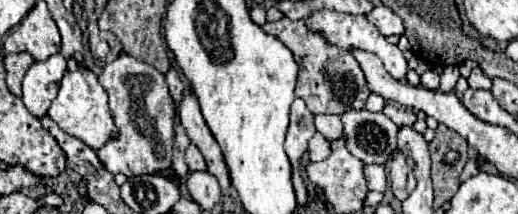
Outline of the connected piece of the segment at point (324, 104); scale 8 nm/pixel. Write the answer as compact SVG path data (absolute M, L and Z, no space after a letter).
M284 17L276 23L264 23L262 29L264 33L278 37L294 53L294 61L300 67L298 83L296 83L296 97L306 101L312 115L320 115L320 113L342 115L350 109L364 107L370 95L370 89L352 53L348 55L348 51L334 49L334 45L326 45L326 41L318 37L318 33L310 33L310 29L306 29L304 21L292 21Z

